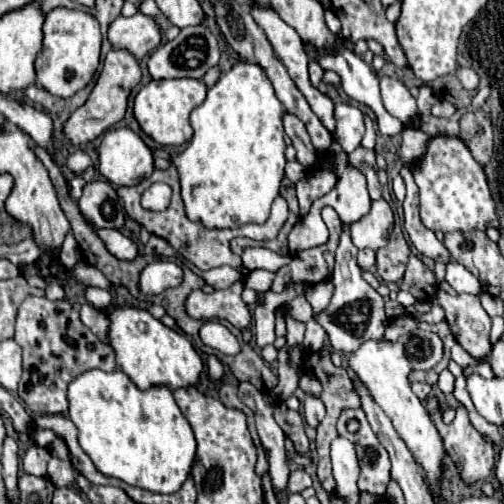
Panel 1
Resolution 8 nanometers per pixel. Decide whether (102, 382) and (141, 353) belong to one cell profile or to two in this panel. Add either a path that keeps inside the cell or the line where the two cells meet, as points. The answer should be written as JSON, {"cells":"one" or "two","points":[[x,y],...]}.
{"cells":"two","points":[[120,370],[123,370],[139,389],[145,390],[154,386],[167,386],[167,389],[173,392]]}

